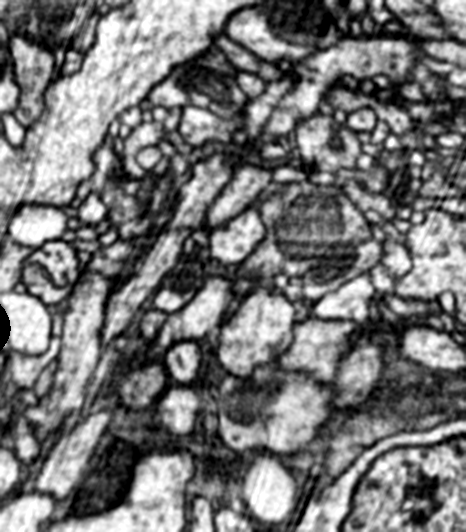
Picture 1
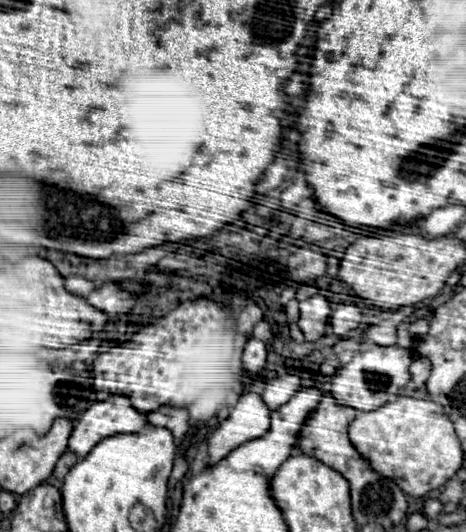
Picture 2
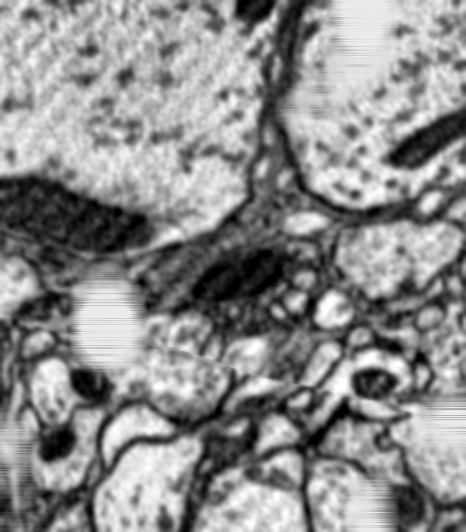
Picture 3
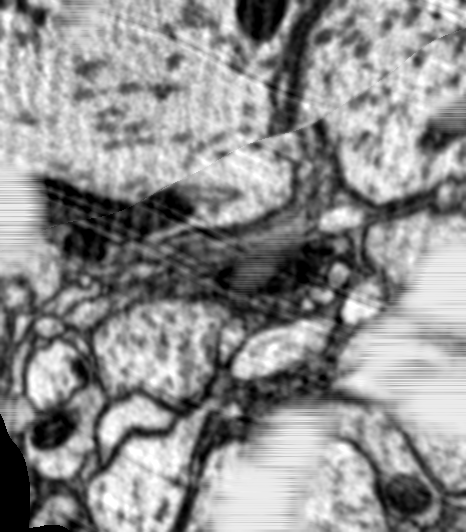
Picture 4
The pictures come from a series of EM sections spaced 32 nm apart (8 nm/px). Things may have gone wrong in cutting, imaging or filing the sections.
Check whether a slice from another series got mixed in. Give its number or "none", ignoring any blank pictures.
1

